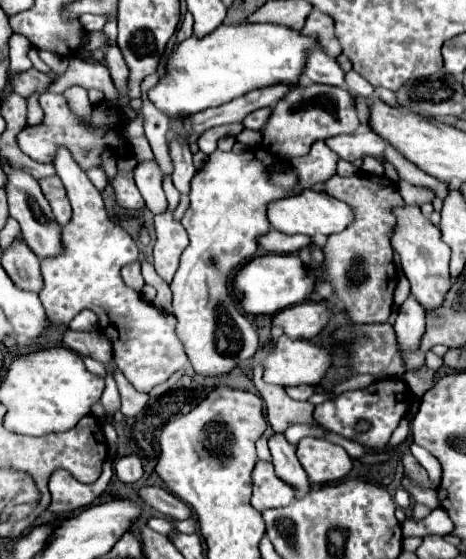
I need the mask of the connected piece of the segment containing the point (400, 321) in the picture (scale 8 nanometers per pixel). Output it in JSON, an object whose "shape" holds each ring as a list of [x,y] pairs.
{"shape":[[[413,297],[401,305],[393,329],[397,333],[397,347],[401,349],[405,371],[419,373],[425,367],[425,353],[419,349],[425,333],[425,311]]]}

